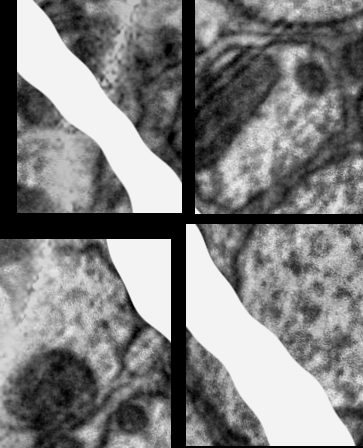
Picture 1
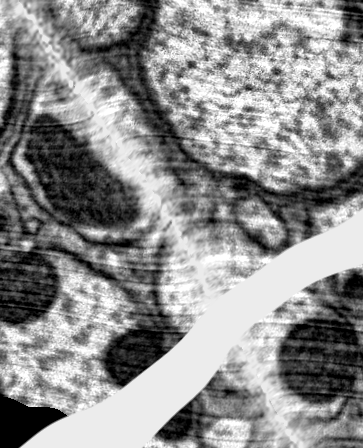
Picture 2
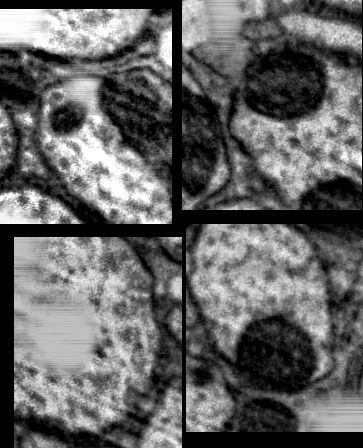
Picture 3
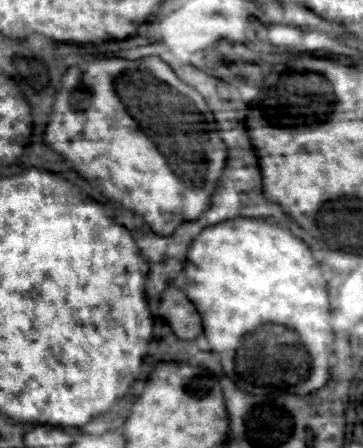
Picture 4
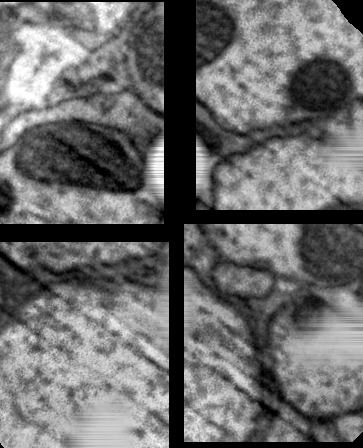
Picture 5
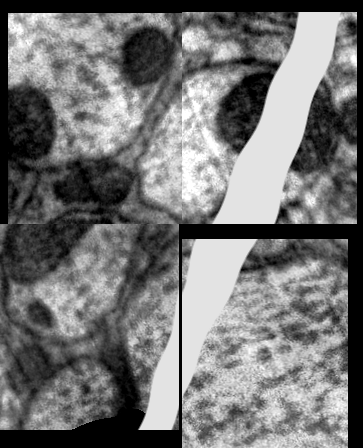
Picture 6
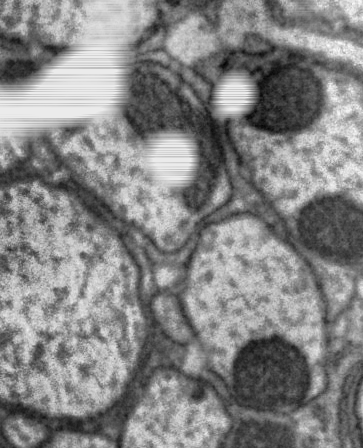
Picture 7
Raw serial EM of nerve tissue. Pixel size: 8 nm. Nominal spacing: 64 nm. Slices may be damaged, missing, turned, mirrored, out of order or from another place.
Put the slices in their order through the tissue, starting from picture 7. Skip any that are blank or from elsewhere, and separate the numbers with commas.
7, 3, 2, 4, 1, 5, 6

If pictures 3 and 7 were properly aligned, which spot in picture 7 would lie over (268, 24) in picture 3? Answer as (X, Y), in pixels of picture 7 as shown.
(269, 38)

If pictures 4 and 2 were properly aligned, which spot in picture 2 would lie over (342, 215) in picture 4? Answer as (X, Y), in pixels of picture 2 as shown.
(129, 356)

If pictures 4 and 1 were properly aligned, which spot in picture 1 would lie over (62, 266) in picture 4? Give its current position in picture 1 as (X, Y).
(320, 259)

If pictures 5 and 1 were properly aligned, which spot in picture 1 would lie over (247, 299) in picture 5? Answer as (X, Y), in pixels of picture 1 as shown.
(155, 365)

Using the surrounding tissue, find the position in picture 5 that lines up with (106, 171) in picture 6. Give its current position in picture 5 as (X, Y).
(209, 129)

